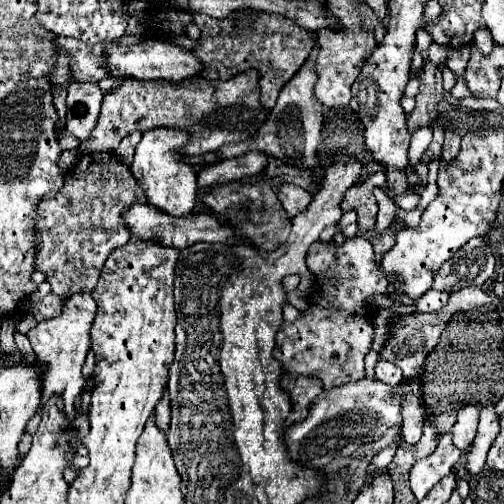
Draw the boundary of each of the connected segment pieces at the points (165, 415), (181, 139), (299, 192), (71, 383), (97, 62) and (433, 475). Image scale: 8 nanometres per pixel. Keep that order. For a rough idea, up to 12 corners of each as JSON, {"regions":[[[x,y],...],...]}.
{"regions":[[[164,388],[164,398],[156,404],[156,426],[170,426],[170,398]],[[148,130],[130,164],[146,202],[190,216],[196,172],[176,152],[188,134]],[[294,184],[278,188],[278,200],[290,218],[304,212],[310,194]],[[72,294],[58,318],[28,332],[44,364],[42,402],[64,414],[88,386],[82,376],[96,302]],[[56,38],[72,54],[78,82],[106,76],[104,48],[108,42],[84,44]],[[452,434],[440,438],[428,458],[410,472],[416,500],[422,500],[460,456]]]}

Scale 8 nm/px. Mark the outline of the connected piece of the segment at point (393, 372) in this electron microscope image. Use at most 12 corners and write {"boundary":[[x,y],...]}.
{"boundary":[[378,360],[376,378],[388,386],[400,384],[402,372],[386,360]]}

